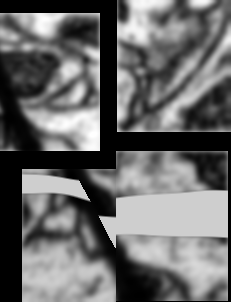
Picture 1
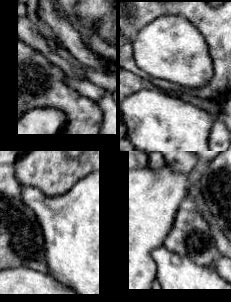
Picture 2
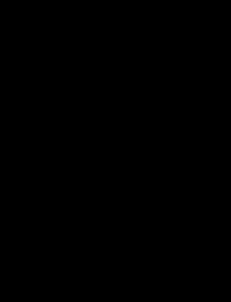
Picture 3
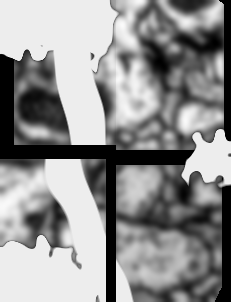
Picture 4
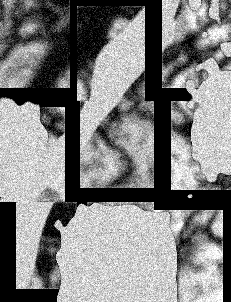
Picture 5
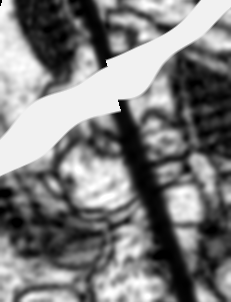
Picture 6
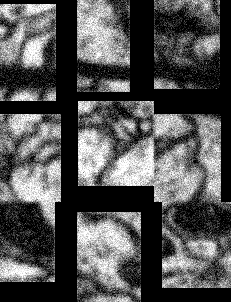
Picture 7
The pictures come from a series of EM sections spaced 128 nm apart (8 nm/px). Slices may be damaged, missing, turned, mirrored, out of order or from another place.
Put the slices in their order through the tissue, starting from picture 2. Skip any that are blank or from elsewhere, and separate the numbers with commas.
2, 6, 7, 5, 4, 1

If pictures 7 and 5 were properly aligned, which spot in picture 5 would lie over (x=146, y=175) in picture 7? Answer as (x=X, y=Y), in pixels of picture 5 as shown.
(x=92, y=174)

